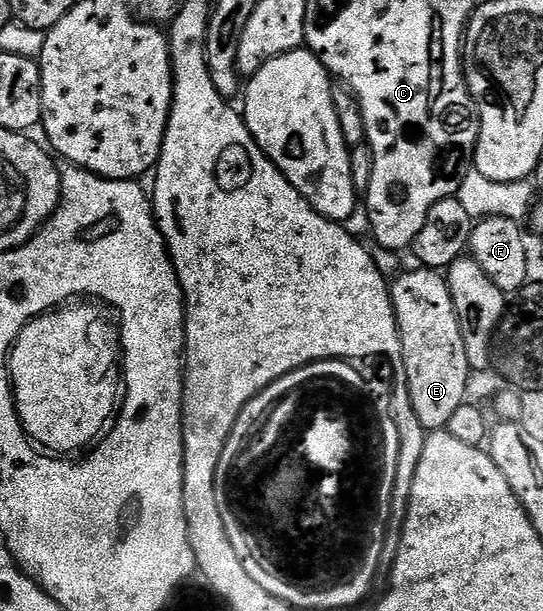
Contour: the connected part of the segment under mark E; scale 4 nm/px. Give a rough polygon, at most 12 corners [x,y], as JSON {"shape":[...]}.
{"shape":[[446,275],[394,277],[413,414],[446,429],[473,376]]}

